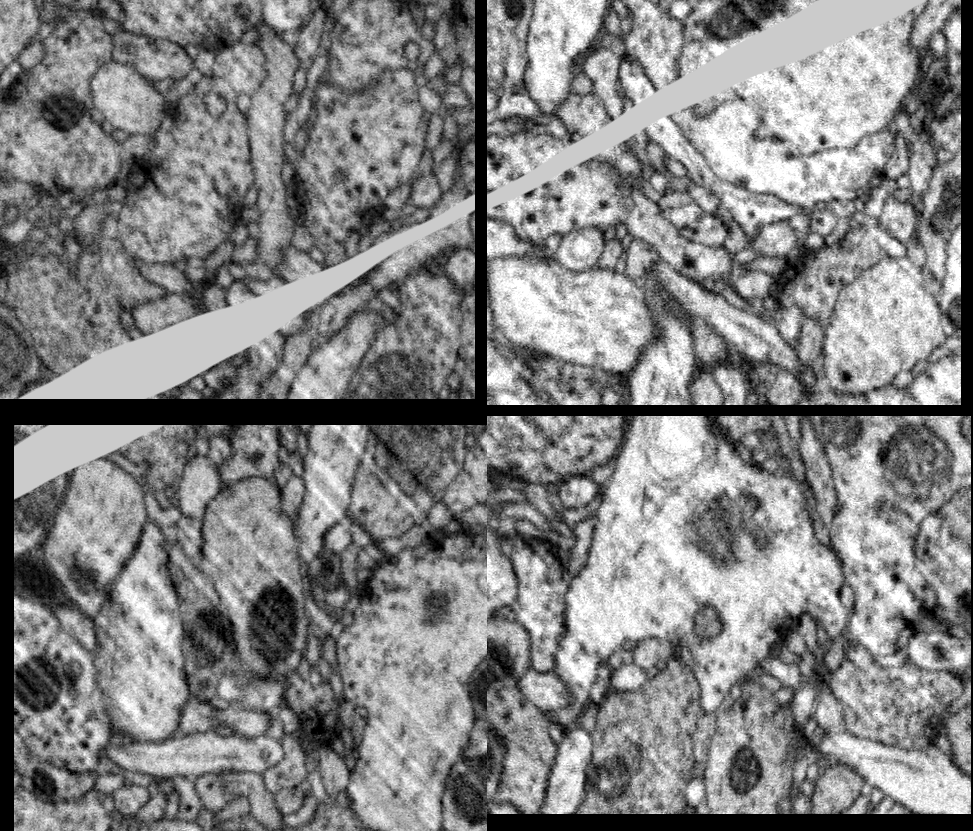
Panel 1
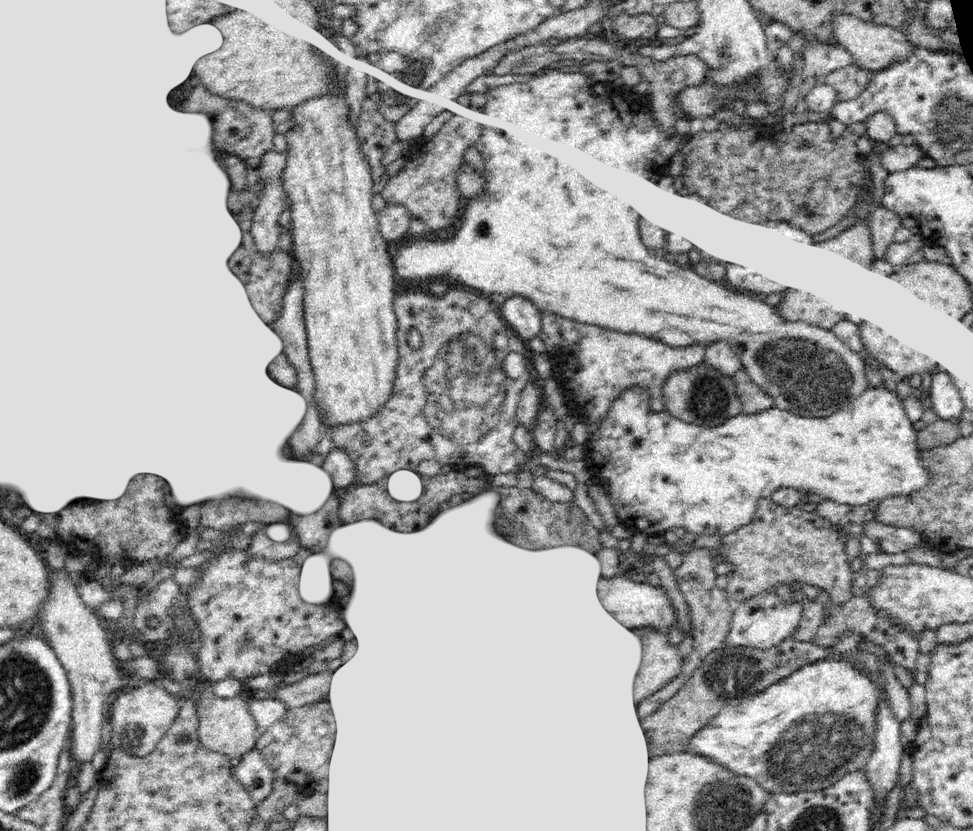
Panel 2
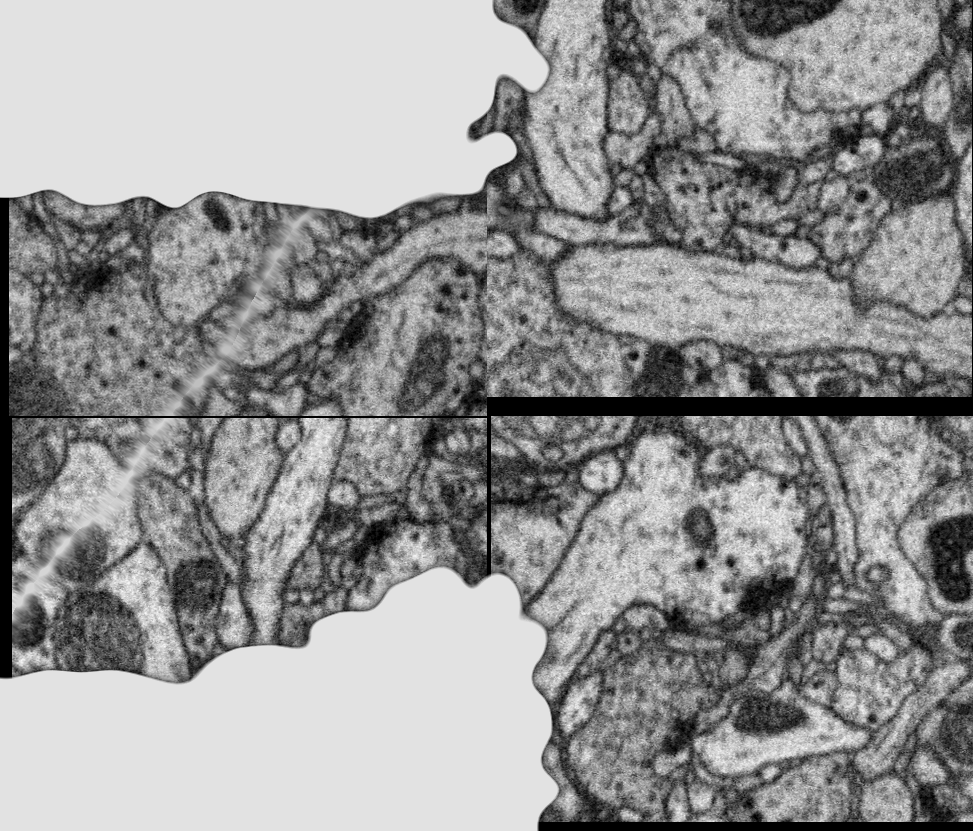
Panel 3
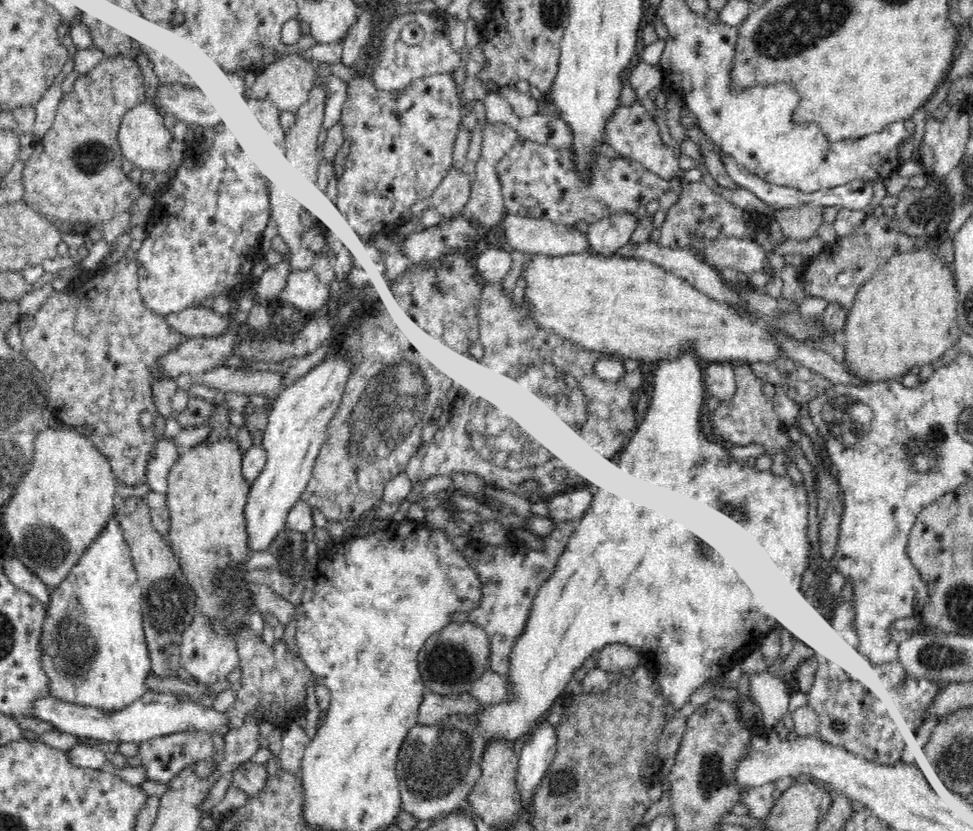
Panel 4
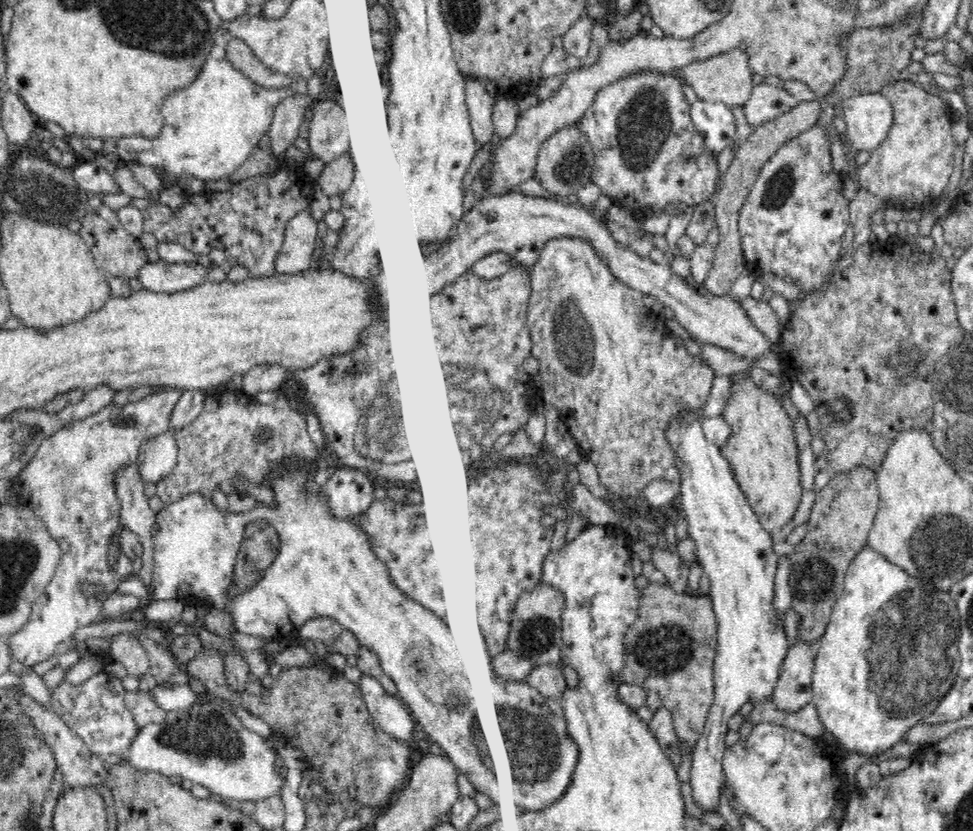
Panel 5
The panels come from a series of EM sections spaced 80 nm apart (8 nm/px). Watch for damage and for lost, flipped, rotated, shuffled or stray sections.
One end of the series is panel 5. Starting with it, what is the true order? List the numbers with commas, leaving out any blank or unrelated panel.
5, 3, 2, 4, 1

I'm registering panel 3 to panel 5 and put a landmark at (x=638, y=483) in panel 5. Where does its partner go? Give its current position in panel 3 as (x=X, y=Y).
(x=365, y=482)

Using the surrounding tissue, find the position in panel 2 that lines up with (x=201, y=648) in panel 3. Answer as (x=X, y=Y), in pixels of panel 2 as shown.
(x=788, y=655)

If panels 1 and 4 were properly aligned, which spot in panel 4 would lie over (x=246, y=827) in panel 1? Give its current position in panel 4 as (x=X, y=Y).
(x=202, y=797)

